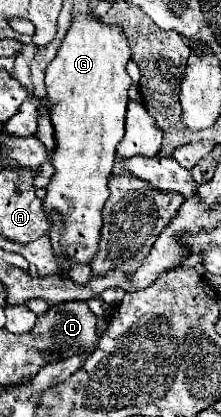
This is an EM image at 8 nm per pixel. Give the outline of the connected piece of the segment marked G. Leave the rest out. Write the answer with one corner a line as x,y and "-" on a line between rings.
76,16
70,24
70,30
56,54
56,58
46,68
46,90
48,90
48,112
54,126
54,152
52,166
54,176
46,186
44,196
44,212
52,226
48,228
48,238
52,240
56,256
64,256
78,264
90,264
100,240
102,228
102,208
110,196
108,178
116,160
116,146
124,136
124,118
128,104
128,88
130,78
124,70
130,60
128,42
124,42
124,34
116,26
108,26
92,16

